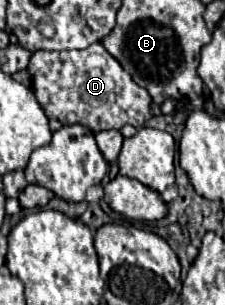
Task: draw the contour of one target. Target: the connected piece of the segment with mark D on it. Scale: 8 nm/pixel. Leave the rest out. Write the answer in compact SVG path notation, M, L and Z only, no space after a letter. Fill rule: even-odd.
M101 43L81 51L35 51L27 71L45 115L59 119L63 125L81 123L95 133L95 129L121 129L127 123L141 129L151 119L151 95L131 81L131 75L107 55ZM91 55L101 55L101 65L91 65Z

